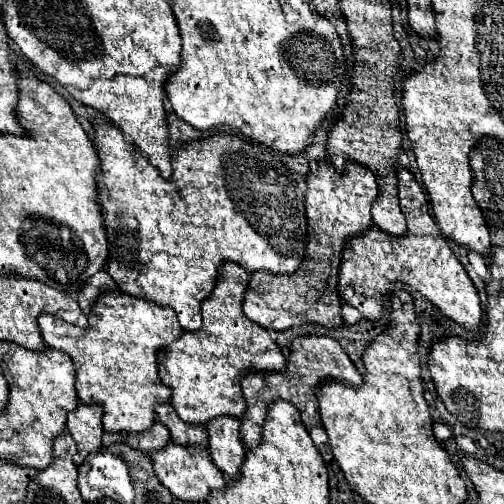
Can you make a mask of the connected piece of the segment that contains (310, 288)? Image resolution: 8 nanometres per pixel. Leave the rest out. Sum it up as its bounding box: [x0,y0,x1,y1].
[242,160,376,331]

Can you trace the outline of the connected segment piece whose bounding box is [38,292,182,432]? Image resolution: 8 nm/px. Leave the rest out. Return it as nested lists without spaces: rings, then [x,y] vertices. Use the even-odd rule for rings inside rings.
[[[104,292],[90,306],[86,328],[72,326],[52,314],[40,314],[38,326],[48,346],[72,358],[78,398],[84,404],[96,402],[104,408],[106,432],[144,432],[152,426],[154,406],[170,400],[168,388],[158,378],[156,354],[182,334],[172,308],[124,292]]]

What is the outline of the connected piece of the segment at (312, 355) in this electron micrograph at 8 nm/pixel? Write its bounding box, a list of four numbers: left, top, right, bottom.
[240,336,362,448]

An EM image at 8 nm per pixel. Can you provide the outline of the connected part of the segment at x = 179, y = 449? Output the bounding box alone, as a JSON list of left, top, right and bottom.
[150,442,226,502]

